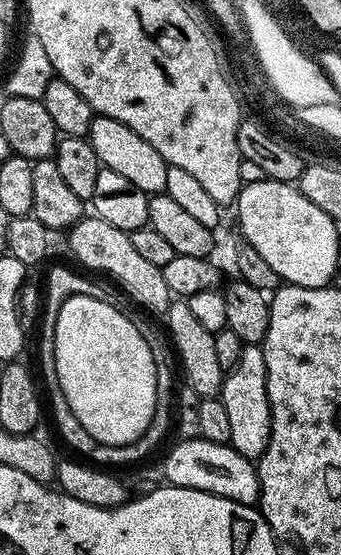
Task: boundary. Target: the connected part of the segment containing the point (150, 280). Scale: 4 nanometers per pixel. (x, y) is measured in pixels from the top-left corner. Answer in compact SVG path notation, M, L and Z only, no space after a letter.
M87 214L69 229L66 236L72 254L85 267L112 276L123 287L124 294L129 299L136 300L145 311L163 314L173 303L169 286L165 286L162 268L151 265L133 246L130 235L117 230L117 226L109 226L109 222L105 222L100 216Z

